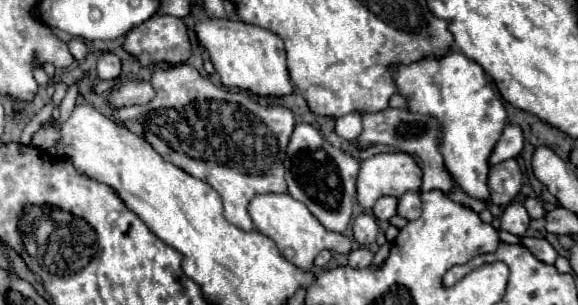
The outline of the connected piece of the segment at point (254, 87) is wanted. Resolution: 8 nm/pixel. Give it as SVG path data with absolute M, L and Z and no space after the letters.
M228 19L198 21L194 29L200 45L208 51L224 87L244 89L260 97L284 97L294 91L286 67L284 43L280 37L276 37L276 33L260 29L256 25Z

